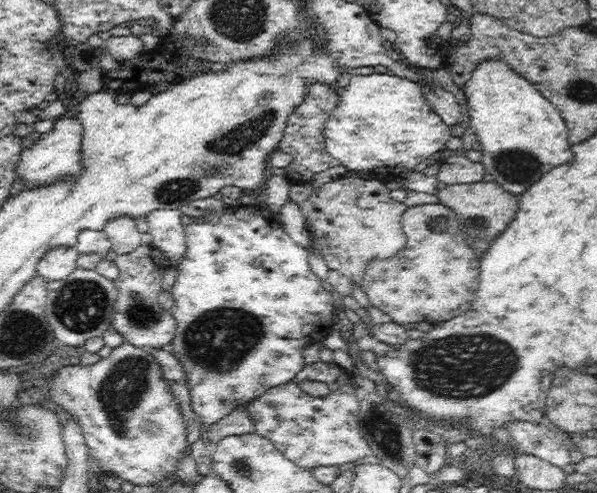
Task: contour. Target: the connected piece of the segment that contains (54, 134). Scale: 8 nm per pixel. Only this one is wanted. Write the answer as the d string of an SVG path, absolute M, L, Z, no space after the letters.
M60 118L54 122L54 130L42 134L30 149L23 150L20 162L18 162L17 179L22 179L25 188L38 188L44 184L56 184L65 178L78 176L84 172L82 167L82 134L84 128L82 123L75 118Z

